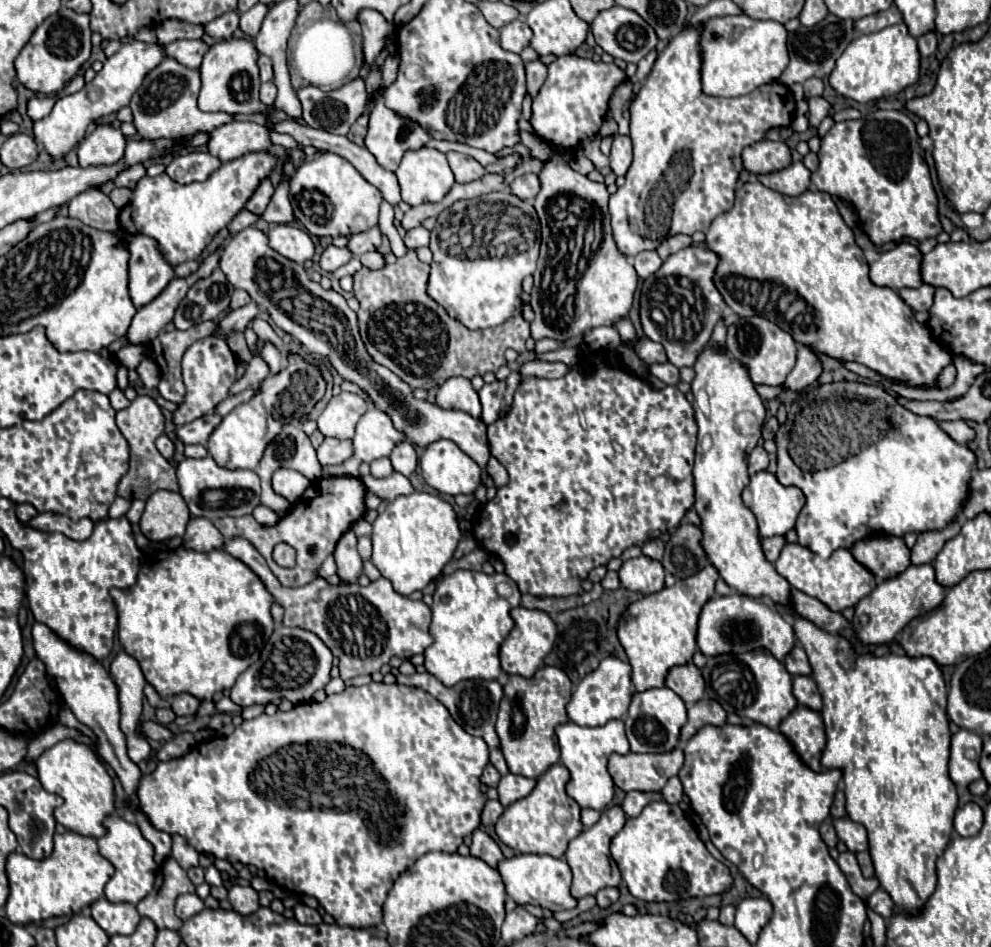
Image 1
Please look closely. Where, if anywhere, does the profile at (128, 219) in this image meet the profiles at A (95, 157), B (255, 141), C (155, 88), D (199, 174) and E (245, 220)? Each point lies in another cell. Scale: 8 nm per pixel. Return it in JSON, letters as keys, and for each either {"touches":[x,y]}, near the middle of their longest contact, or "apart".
{"A":"apart","B":{"touches":[244,155]},"C":"apart","D":{"touches":[192,181]},"E":{"touches":[235,216]}}

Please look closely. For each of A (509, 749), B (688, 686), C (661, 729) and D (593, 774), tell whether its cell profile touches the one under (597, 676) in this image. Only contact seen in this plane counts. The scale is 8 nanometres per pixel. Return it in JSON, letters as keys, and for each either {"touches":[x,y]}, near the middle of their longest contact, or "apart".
{"A":{"touches":[567,704]},"B":{"touches":[630,676]},"C":{"touches":[629,705]},"D":{"touches":[594,726]}}

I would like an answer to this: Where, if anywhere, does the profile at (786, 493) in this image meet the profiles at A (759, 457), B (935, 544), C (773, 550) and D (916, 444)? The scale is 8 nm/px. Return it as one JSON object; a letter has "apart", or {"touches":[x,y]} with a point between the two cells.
{"A":{"touches":[757,471]},"B":"apart","C":{"touches":[772,536]},"D":{"touches":[795,487]}}

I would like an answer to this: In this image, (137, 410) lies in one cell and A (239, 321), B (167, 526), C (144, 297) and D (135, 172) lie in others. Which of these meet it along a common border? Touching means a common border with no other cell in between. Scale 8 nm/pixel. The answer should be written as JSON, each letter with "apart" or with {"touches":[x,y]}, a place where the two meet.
{"A":"apart","B":{"touches":[161,489]},"C":"apart","D":"apart"}

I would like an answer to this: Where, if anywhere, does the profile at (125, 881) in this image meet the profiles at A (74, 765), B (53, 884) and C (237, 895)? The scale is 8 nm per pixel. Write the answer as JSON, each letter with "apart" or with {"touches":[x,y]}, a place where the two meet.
{"A":{"touches":[103,824]},"B":{"touches":[109,861]},"C":"apart"}

